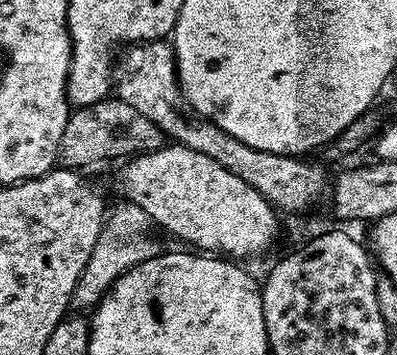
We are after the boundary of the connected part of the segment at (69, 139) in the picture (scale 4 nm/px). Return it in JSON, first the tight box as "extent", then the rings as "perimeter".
{"extent":[59,95,166,170],"perimeter":[[[115,95],[93,105],[82,105],[73,108],[68,114],[66,131],[62,131],[59,164],[65,169],[87,170],[87,165],[95,161],[112,161],[115,157],[128,159],[138,153],[150,153],[165,144],[166,138],[160,128],[142,111],[130,107],[130,103],[121,101]]]}

